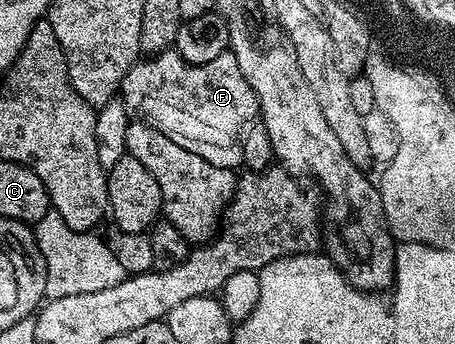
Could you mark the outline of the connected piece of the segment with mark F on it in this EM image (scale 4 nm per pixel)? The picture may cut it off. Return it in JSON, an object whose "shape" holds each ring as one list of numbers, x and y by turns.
{"shape":[[174,50,156,53,152,58,138,59,133,69,123,78,119,99,125,103,130,117,167,134,167,138,171,138,171,142,178,146,183,146,183,150,191,150,191,154,207,158,211,166,223,166,234,170,242,167,241,138,246,127,254,123,259,116,255,94,251,86,247,86,247,78,243,78,239,62,235,62,232,50,219,54,205,65,191,65]]}

